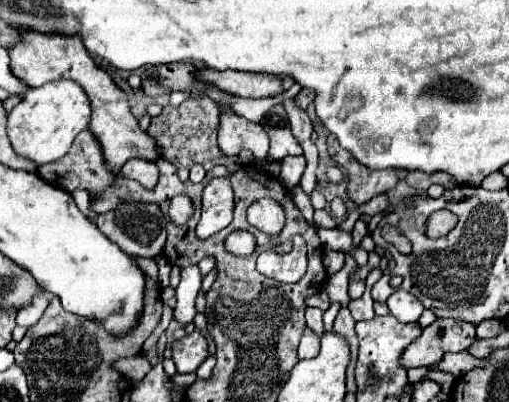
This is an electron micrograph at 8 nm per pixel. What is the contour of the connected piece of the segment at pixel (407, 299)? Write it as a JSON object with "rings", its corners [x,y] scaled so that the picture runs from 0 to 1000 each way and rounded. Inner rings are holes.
{"rings":[[[790,719],[774,724],[766,739],[762,739],[762,764],[766,764],[766,779],[790,799],[790,803],[809,803],[809,799],[821,799],[833,764],[825,754],[825,744],[809,729],[798,729]]]}

